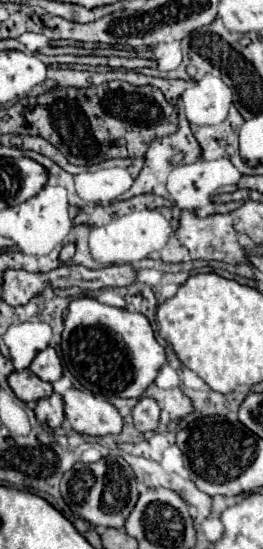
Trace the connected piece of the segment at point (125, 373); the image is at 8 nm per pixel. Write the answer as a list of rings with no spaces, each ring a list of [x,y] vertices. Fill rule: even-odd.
[[[96,298],[72,300],[60,346],[62,360],[76,380],[92,394],[104,398],[140,398],[166,364],[166,352],[156,342],[144,314],[112,308]]]

